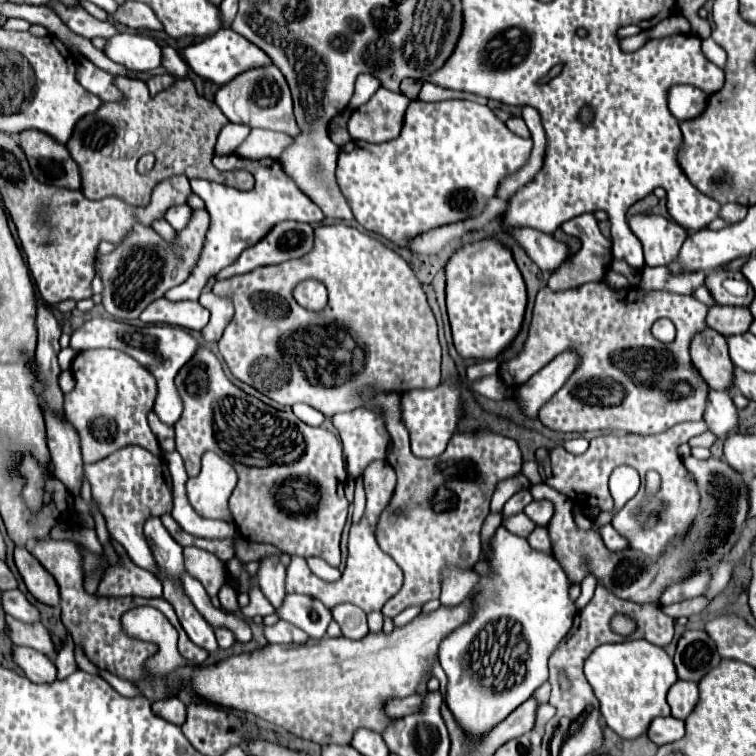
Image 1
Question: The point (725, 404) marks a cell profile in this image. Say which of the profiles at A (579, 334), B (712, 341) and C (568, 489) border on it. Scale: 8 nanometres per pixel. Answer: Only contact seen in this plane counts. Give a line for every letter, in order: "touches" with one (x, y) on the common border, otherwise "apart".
A: touches (705, 404)
B: touches (720, 390)
C: touches (706, 424)

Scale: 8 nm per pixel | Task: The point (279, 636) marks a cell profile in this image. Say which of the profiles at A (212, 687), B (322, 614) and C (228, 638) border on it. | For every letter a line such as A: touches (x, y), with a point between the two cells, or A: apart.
A: touches (288, 643)
B: touches (296, 626)
C: apart

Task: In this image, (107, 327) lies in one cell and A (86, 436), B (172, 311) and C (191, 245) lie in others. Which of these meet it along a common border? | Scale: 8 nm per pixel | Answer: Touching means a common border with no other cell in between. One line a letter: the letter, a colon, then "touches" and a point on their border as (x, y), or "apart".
A: touches (134, 360)
B: touches (160, 323)
C: touches (113, 318)

